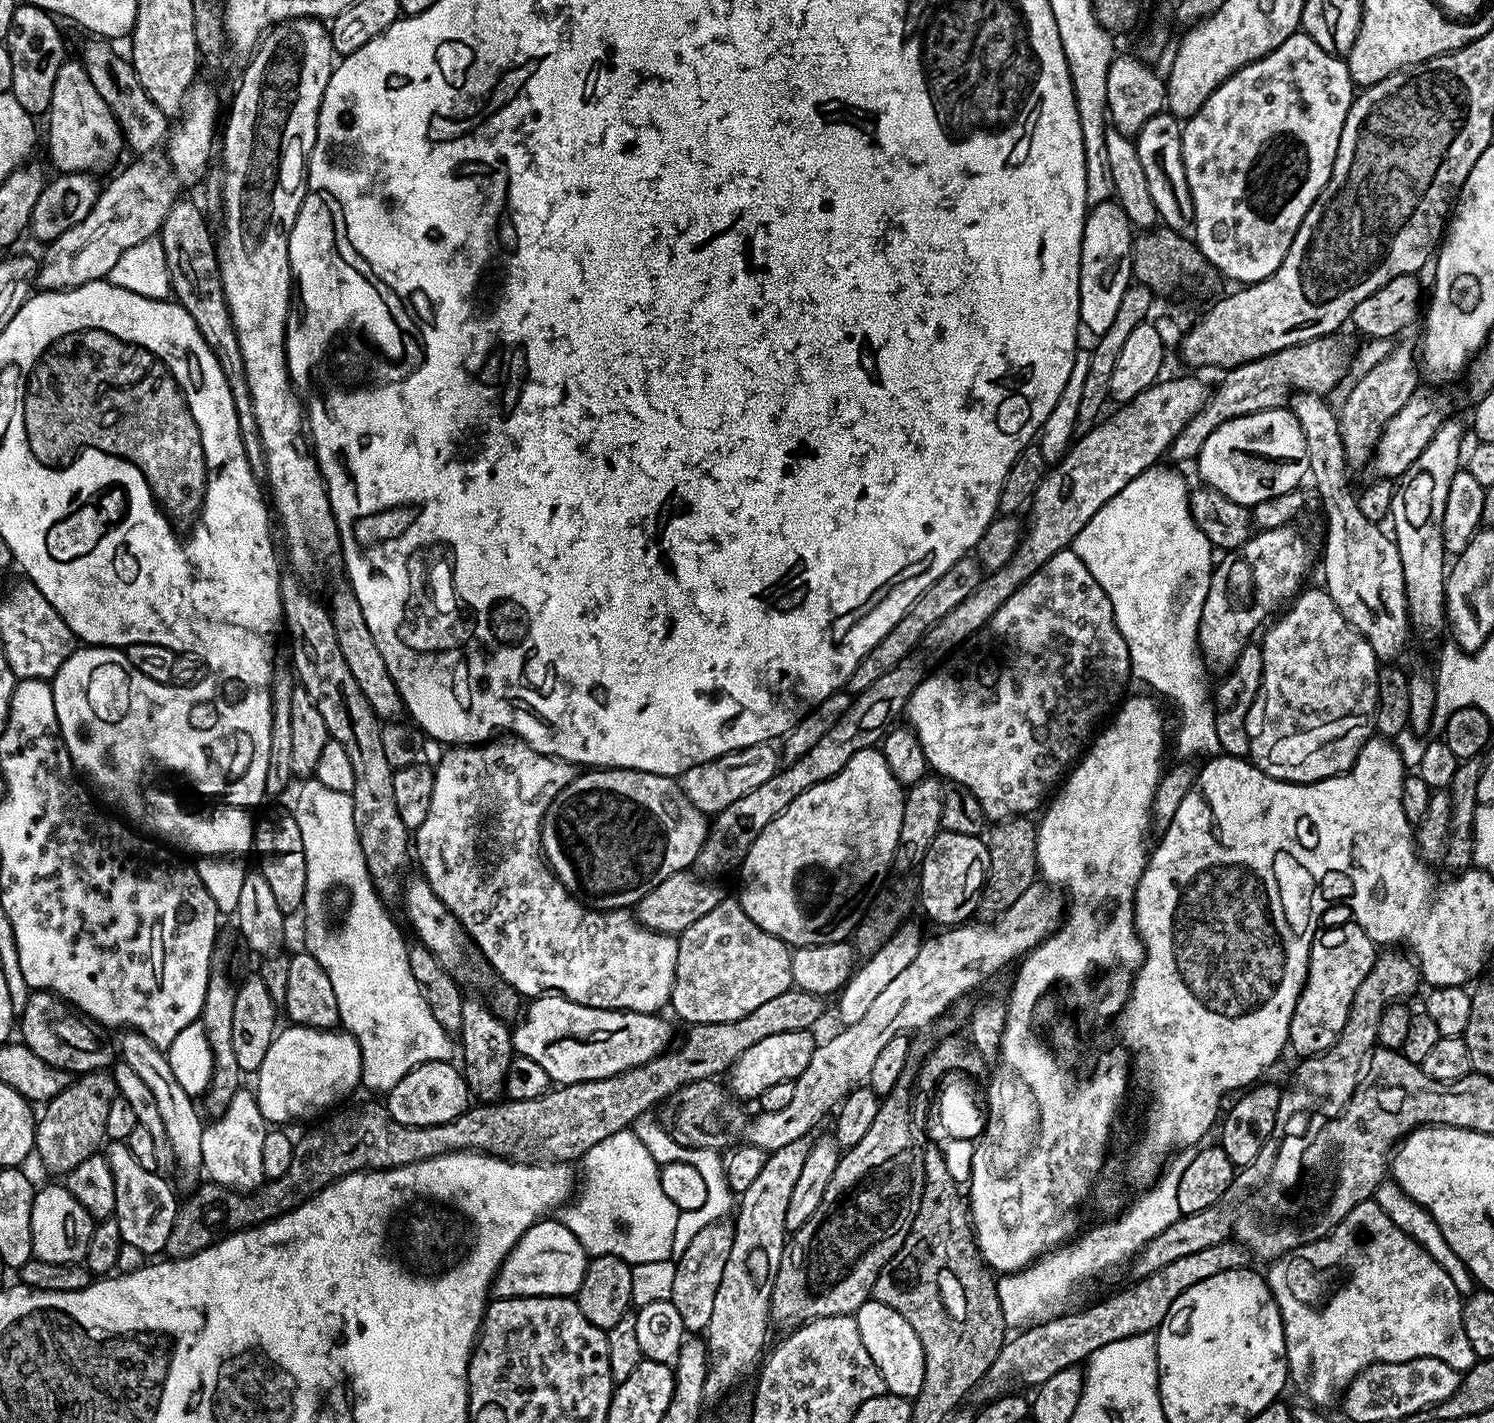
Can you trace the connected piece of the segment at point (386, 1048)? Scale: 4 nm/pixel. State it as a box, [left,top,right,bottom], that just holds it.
[294,782,454,1094]

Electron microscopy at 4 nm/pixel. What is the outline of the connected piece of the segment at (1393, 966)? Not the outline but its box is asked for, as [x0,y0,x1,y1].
[1276,951,1421,1123]

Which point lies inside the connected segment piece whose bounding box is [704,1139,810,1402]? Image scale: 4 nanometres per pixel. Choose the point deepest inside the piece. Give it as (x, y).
(735, 1336)

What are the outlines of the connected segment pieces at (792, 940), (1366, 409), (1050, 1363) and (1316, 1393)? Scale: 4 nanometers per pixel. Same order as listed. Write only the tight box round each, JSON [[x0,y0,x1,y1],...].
[[738,747,905,946],[1339,343,1418,465],[978,1239,1246,1400],[1267,1199,1476,1406]]

